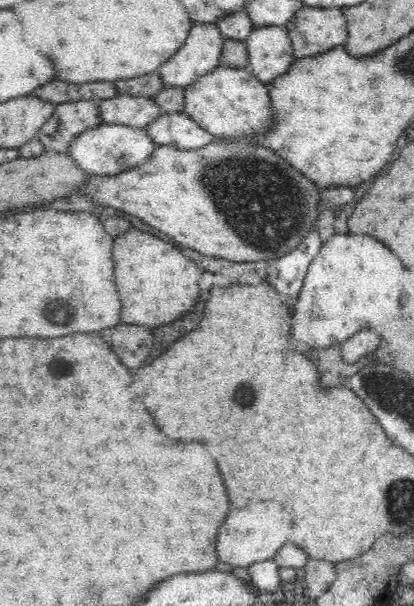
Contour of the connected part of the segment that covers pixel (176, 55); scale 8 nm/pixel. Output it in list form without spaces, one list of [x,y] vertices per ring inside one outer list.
[[[193,22],[184,42],[159,66],[159,69],[156,69],[164,85],[184,88],[199,76],[219,66],[223,40],[224,37],[215,23]]]

